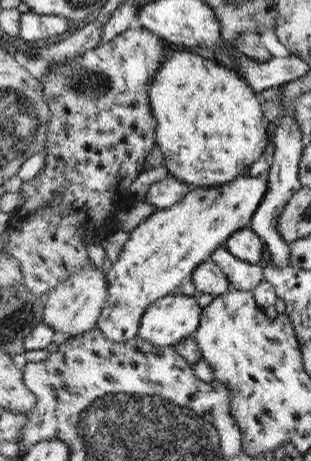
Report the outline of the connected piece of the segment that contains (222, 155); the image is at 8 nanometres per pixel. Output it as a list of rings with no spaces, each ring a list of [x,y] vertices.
[[[185,47],[175,49],[154,78],[149,96],[159,121],[157,145],[164,152],[166,165],[171,175],[193,187],[219,187],[231,183],[242,171],[248,171],[265,152],[268,135],[256,93],[237,71],[220,66],[212,55]]]

